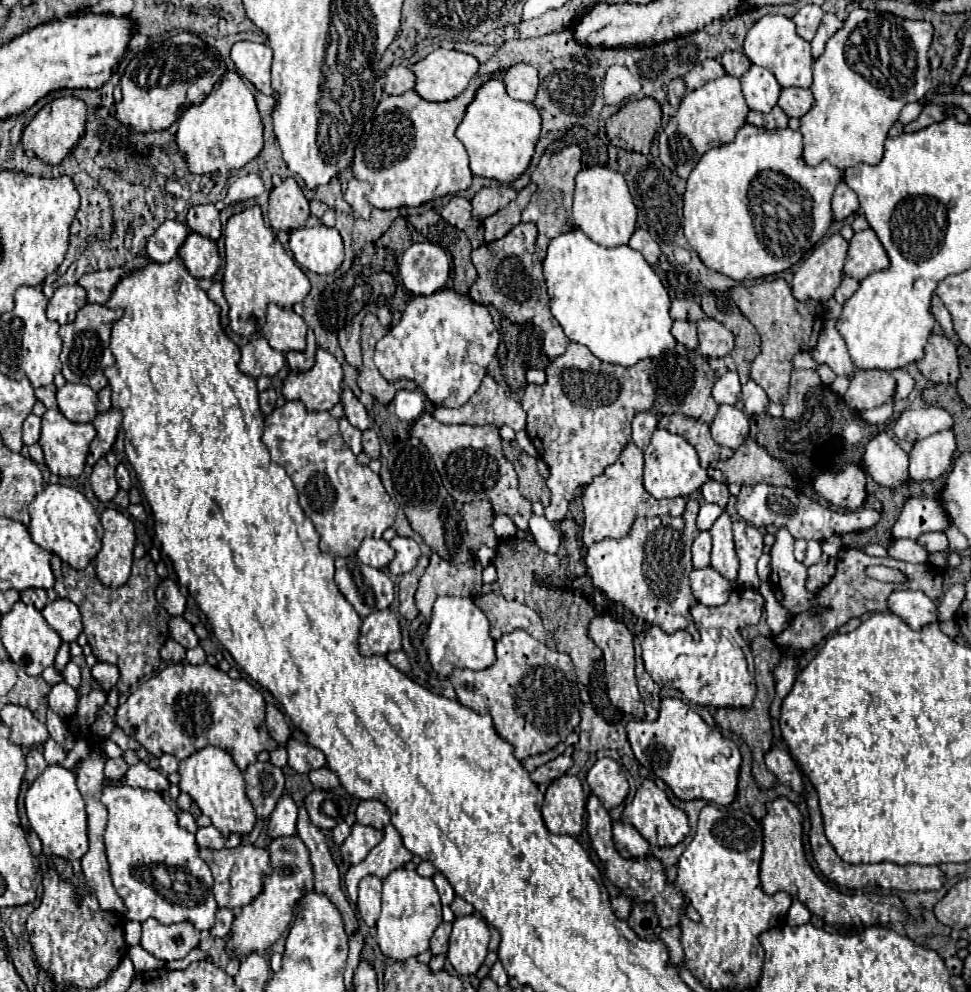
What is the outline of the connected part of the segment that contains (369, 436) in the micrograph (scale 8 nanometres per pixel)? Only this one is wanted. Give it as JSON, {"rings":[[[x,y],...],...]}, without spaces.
{"rings":[[[373,429],[363,431],[363,451],[371,459],[379,459],[379,437],[377,437],[377,433]]]}

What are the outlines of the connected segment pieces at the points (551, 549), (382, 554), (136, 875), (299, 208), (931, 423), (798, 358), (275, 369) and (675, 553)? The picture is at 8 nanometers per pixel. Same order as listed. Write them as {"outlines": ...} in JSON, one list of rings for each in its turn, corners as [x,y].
{"outlines":[[[[533,515],[529,519],[529,531],[535,537],[535,543],[545,551],[545,553],[557,553],[561,545],[561,533],[559,529],[549,523],[545,517]]],[[[363,539],[357,557],[361,563],[373,567],[373,569],[385,569],[391,559],[395,557],[395,551],[391,551],[389,543],[383,539]]],[[[105,785],[101,803],[109,811],[105,829],[105,849],[111,867],[111,879],[119,897],[125,901],[127,919],[143,923],[149,917],[153,917],[165,925],[189,921],[201,931],[209,931],[215,923],[215,913],[217,913],[217,903],[211,891],[213,887],[211,871],[197,853],[195,835],[177,825],[177,815],[163,801],[163,797],[155,791],[145,791],[145,789],[141,791],[129,785]]],[[[287,177],[269,195],[269,223],[275,231],[293,231],[309,219],[309,201],[293,177]]],[[[923,407],[923,409],[907,409],[897,419],[893,431],[899,439],[917,441],[929,437],[939,431],[947,431],[953,427],[953,417],[941,407]]],[[[801,351],[801,353],[797,353],[797,355],[793,357],[793,367],[795,367],[795,369],[817,369],[817,363],[811,359],[809,353]]],[[[257,337],[241,347],[239,369],[251,377],[273,377],[279,373],[283,363],[285,355],[281,351],[275,351],[265,337]]],[[[689,499],[681,517],[639,517],[625,539],[603,539],[587,549],[585,565],[591,581],[609,601],[627,607],[635,617],[649,625],[661,627],[665,633],[687,629],[689,611],[697,603],[689,589],[691,543],[699,529],[695,525],[699,503]]]]}

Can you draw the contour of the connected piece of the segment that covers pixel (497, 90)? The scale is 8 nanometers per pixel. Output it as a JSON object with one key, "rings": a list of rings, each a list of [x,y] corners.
{"rings":[[[499,79],[483,83],[473,103],[469,103],[461,125],[457,127],[457,139],[469,153],[473,175],[489,177],[499,183],[511,183],[523,175],[535,153],[539,133],[541,115],[535,105],[509,97],[503,81]]]}

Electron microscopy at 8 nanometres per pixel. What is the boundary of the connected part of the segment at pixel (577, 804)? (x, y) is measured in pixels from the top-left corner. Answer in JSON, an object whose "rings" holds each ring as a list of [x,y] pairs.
{"rings":[[[561,775],[555,779],[545,793],[541,811],[551,833],[577,837],[583,829],[585,815],[585,793],[581,781],[575,775]]]}

